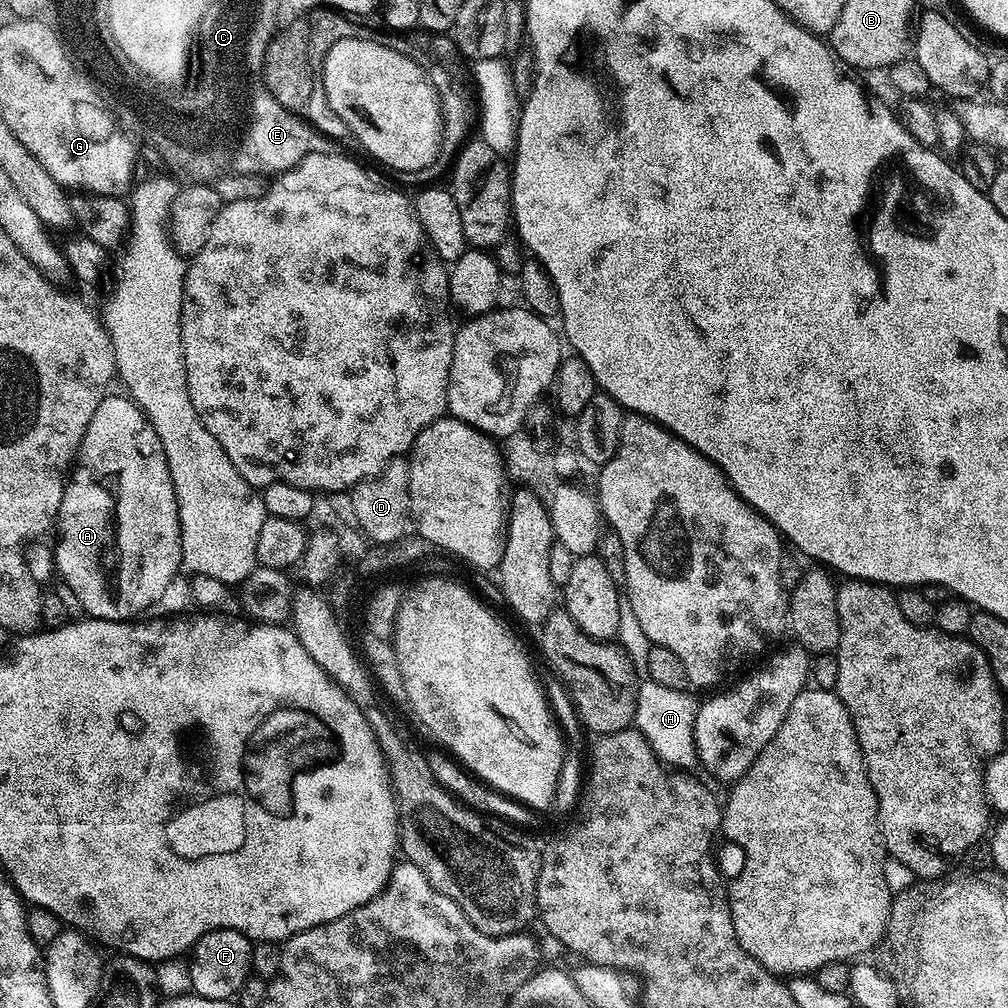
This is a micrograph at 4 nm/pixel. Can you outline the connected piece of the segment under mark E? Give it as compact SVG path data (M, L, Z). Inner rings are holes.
M260 92L260 96L256 96L256 120L252 120L252 132L248 132L248 140L244 140L244 148L240 148L240 156L236 156L236 168L244 168L244 174L255 176L268 172L279 174L310 154L333 151L333 141L312 127L308 120L296 117L293 109L283 108L275 98L268 100L271 93L264 94Z

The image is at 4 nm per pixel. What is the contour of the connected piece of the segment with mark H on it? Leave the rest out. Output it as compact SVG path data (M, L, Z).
M645 679L636 689L636 719L634 726L650 742L654 754L661 764L671 766L676 770L692 770L696 768L698 761L696 758L696 739L694 738L694 722L696 721L696 710L698 707L697 697L692 697L693 693L688 690L669 690L666 686L658 686L658 682Z

